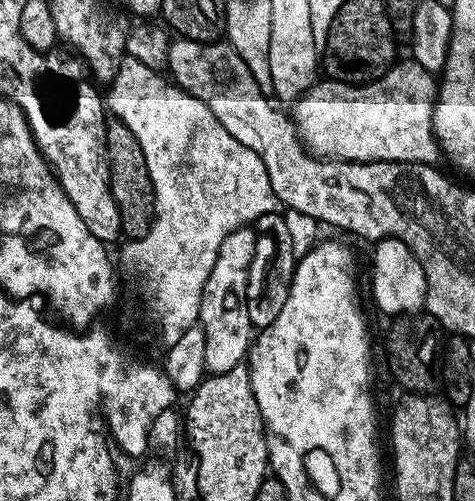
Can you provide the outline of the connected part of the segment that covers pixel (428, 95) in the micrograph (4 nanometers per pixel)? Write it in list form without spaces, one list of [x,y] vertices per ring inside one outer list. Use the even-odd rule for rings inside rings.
[[[402,60],[371,83],[359,86],[317,79],[294,104],[294,127],[301,144],[322,160],[393,160],[439,165],[442,153],[432,125],[437,81],[417,60]]]

